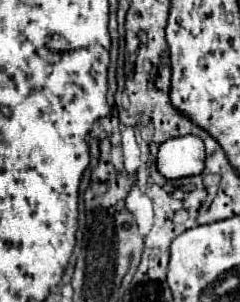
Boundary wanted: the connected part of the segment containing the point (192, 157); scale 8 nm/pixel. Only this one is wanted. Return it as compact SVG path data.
M197 136L169 138L159 146L157 170L165 178L181 180L201 174L205 168L205 146Z

